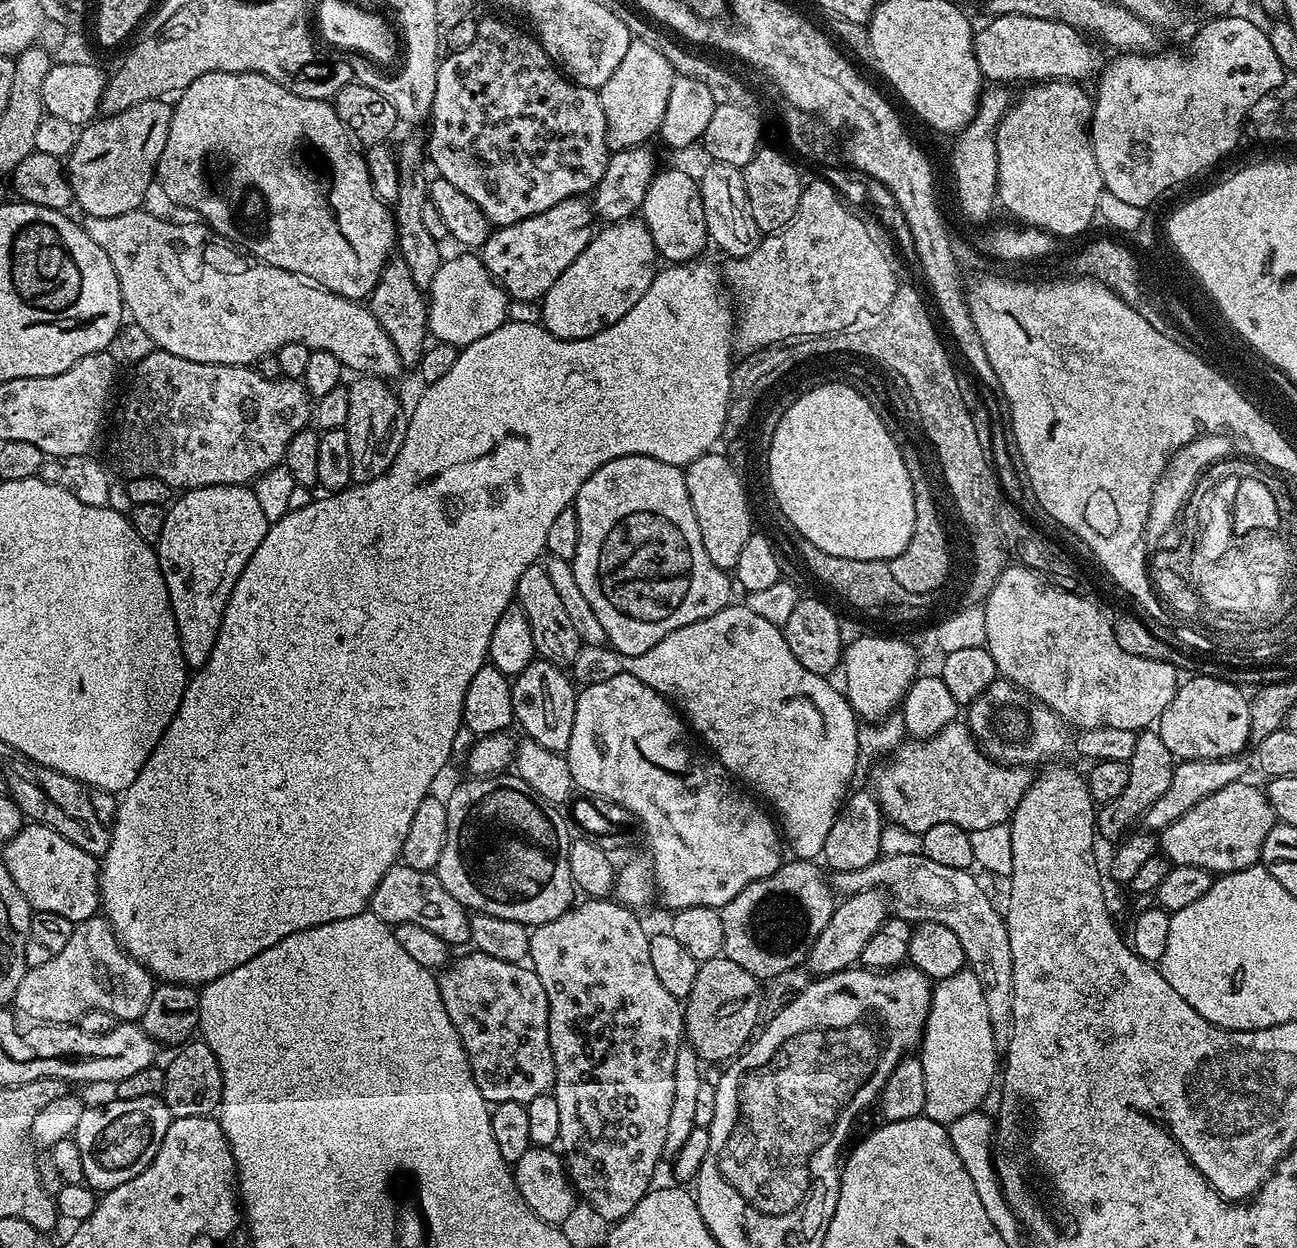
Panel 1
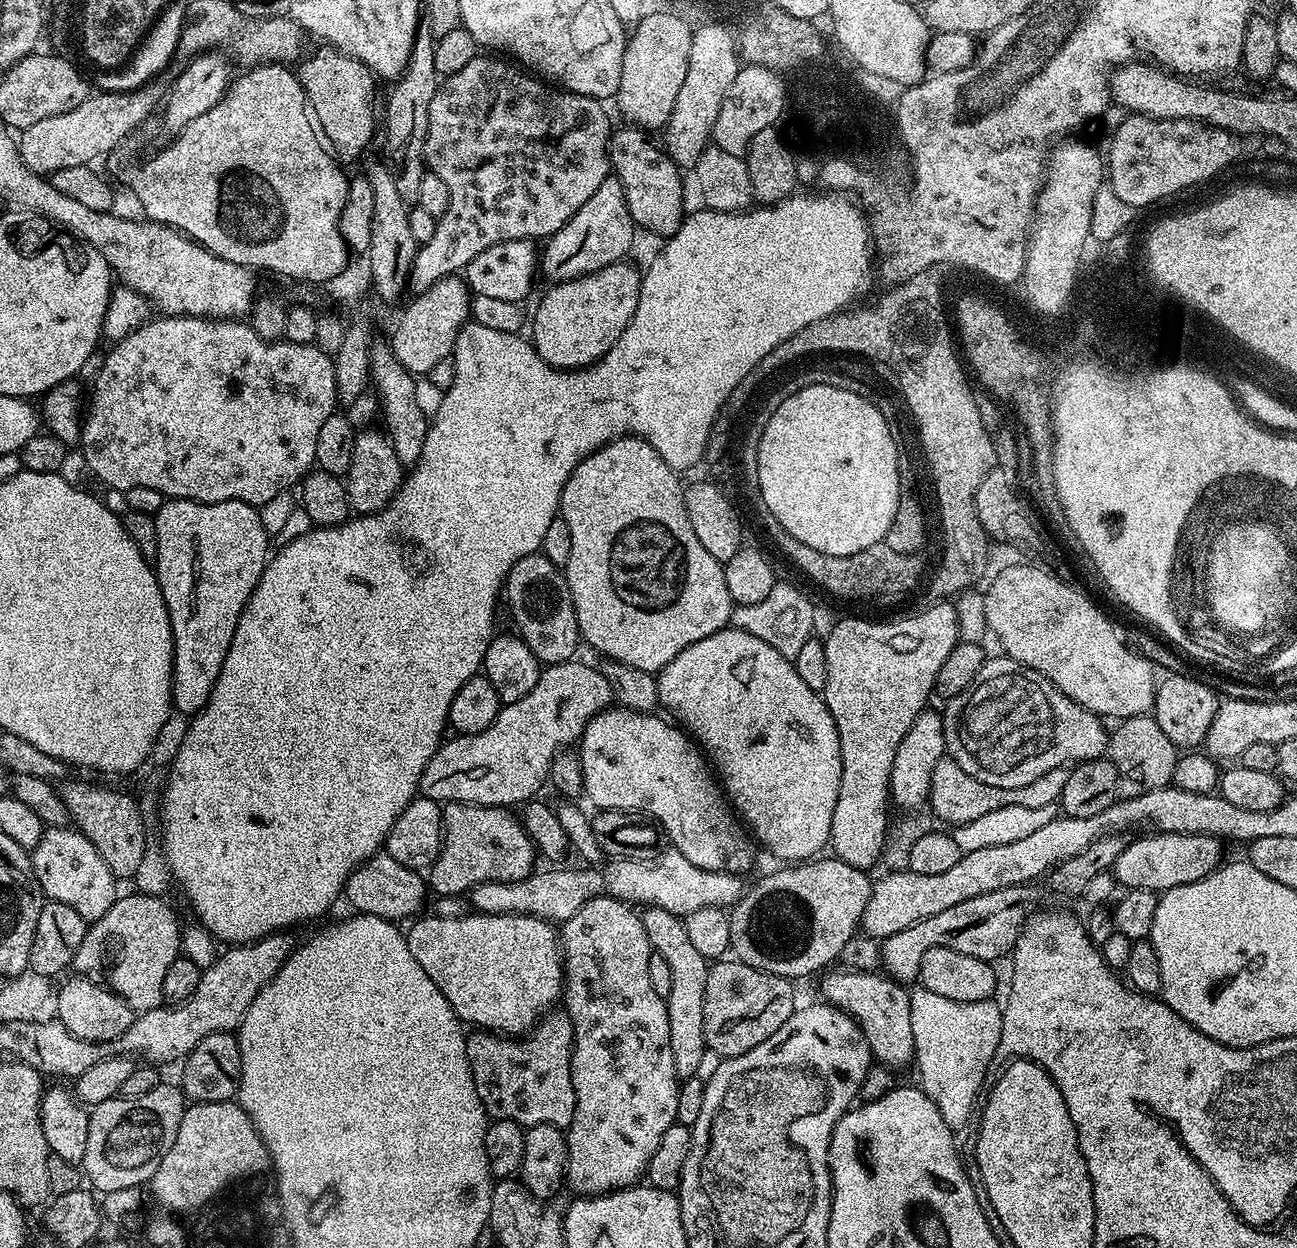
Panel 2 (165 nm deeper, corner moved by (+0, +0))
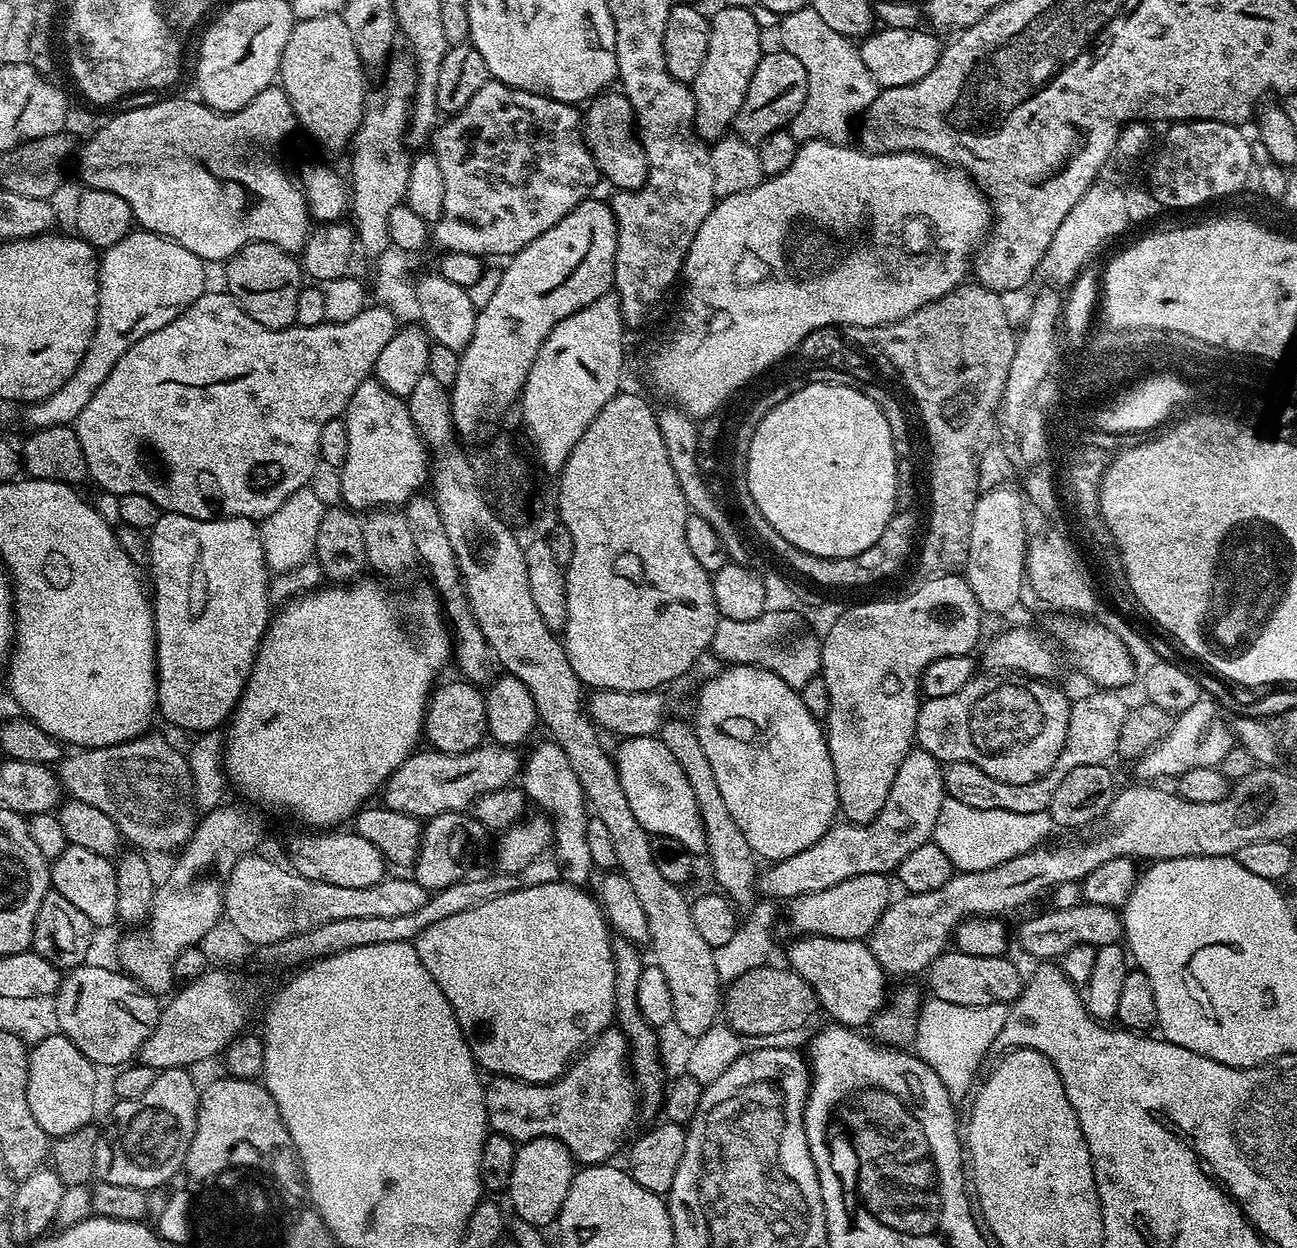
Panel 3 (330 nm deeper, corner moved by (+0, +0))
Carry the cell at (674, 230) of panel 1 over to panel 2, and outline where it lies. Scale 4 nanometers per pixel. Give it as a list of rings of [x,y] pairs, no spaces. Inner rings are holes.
[[[635,126],[617,127],[608,138],[608,162],[611,171],[620,180],[626,206],[637,229],[653,232],[659,238],[674,235],[686,215],[684,184],[680,181],[681,169],[669,158],[659,143],[651,140],[649,133]]]

